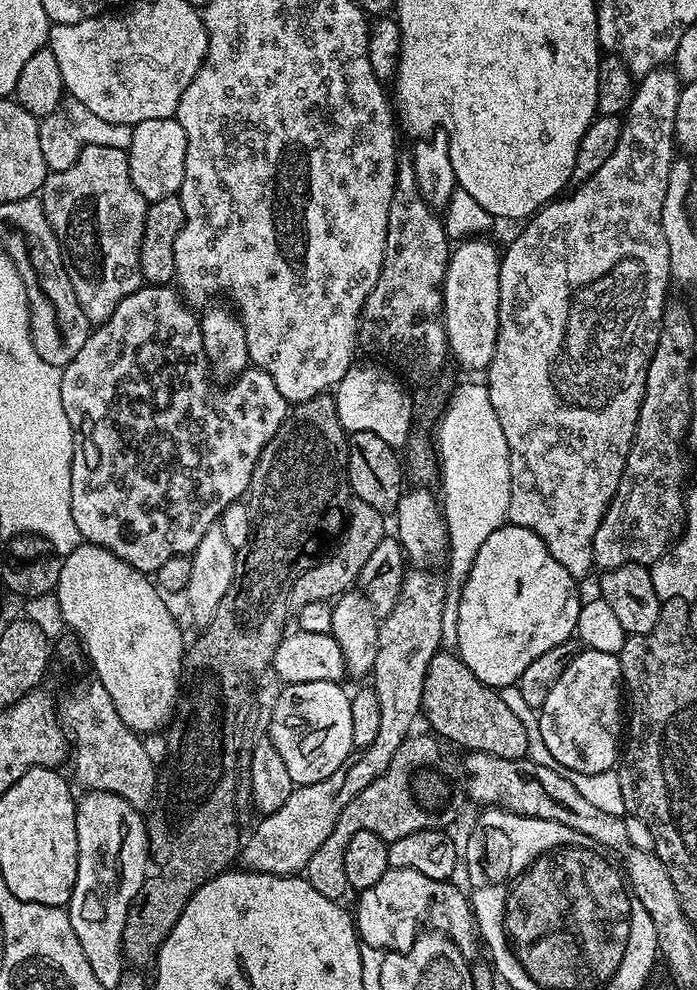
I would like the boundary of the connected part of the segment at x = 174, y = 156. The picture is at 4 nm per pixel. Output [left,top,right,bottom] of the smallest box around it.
[126,118,186,202]

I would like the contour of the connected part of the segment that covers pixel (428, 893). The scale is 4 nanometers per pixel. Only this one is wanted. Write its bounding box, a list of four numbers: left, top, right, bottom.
[354,868,478,961]

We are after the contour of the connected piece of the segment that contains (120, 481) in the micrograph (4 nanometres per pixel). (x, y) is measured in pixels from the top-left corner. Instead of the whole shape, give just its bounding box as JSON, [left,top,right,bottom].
[60,286,290,574]

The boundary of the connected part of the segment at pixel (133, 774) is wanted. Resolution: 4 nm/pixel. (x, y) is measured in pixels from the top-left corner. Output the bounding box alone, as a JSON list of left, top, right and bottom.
[58,678,157,810]

